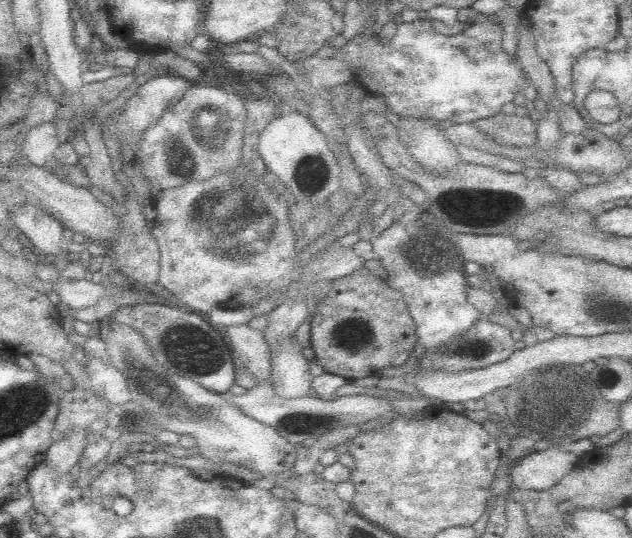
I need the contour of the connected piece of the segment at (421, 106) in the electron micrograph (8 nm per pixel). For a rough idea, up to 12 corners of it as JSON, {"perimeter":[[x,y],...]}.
{"perimeter":[[399,20],[348,39],[355,89],[402,118],[471,123],[529,84],[503,23]]}

